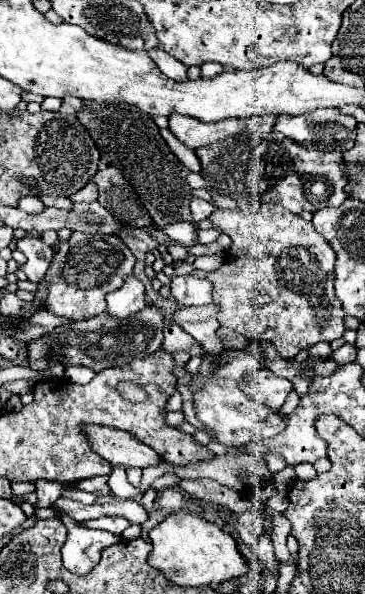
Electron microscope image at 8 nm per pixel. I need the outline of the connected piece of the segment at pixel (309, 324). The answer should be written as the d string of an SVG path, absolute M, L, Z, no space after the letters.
M251 203L251 205L243 205L239 207L239 211L227 211L225 215L211 215L209 221L219 227L221 231L225 231L229 237L231 237L231 249L229 249L229 259L215 271L211 271L207 275L207 279L213 283L213 303L217 303L221 309L219 309L219 321L223 327L229 327L233 329L235 333L251 339L251 341L257 341L257 343L271 343L279 357L283 359L293 359L297 357L297 353L301 349L307 349L319 341L327 341L331 343L333 339L341 337L345 333L345 325L343 325L343 317L345 317L345 311L341 307L341 301L335 297L335 289L333 289L333 281L335 281L335 271L333 271L333 263L335 263L335 251L331 249L331 245L315 231L315 227L311 223L307 223L305 219L301 219L299 215L293 215L289 211L285 211L281 205L267 205L267 203Z

